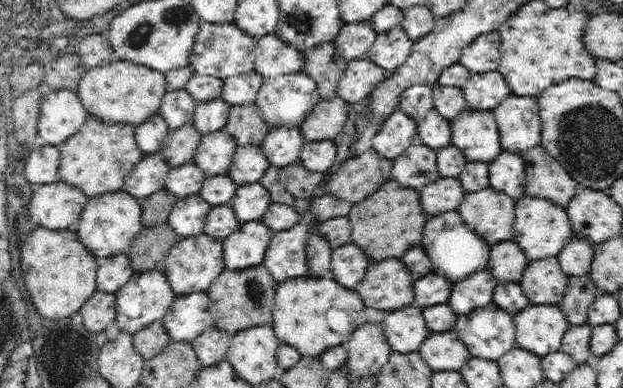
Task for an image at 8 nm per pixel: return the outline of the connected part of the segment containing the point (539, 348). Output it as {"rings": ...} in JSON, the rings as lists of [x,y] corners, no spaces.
{"rings":[[[530,304],[513,319],[516,345],[539,357],[559,351],[561,337],[569,325],[558,304]]]}

